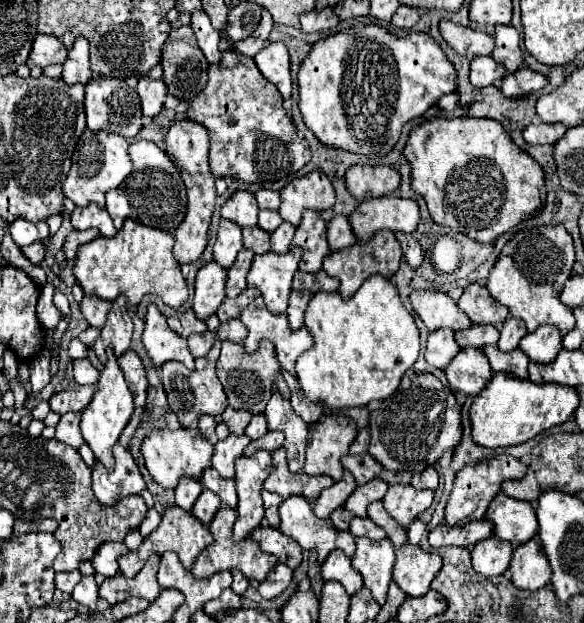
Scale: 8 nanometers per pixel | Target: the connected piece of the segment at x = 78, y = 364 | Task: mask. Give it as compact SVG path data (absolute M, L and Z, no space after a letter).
M85 358L85 360L73 360L73 374L77 384L97 384L99 372L97 368Z

